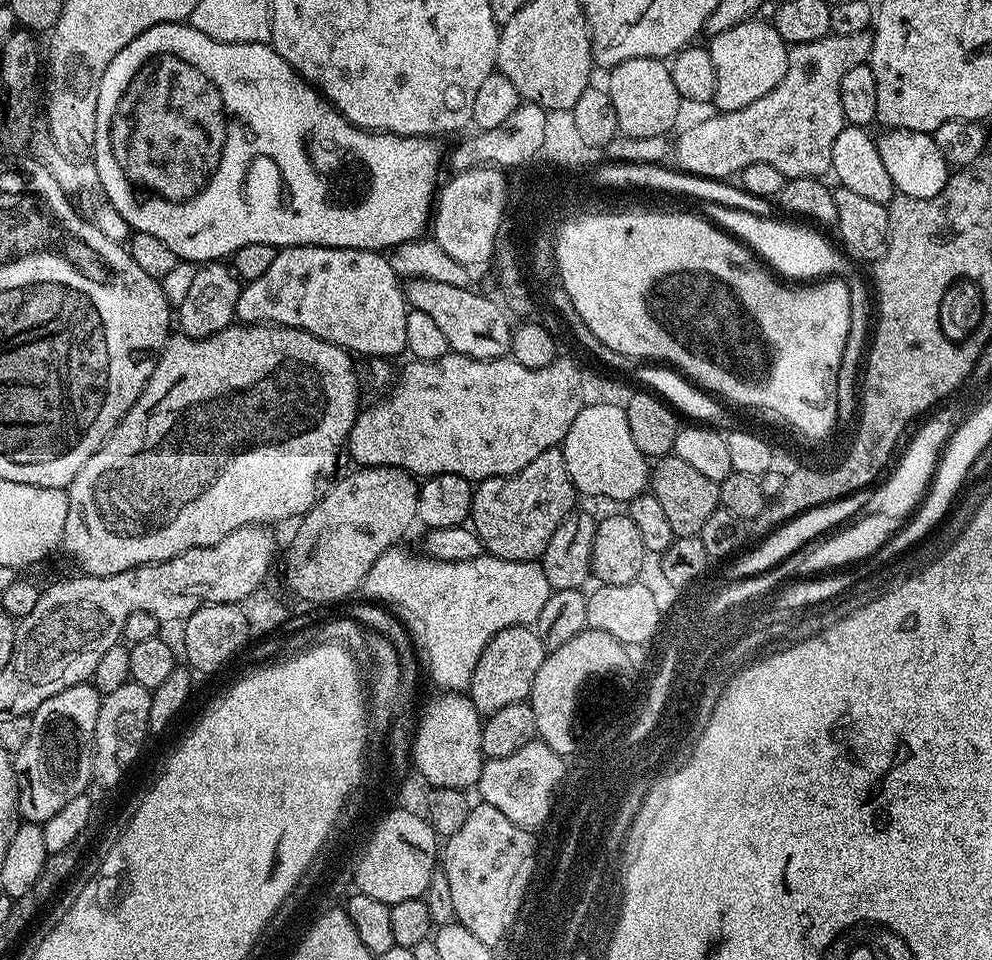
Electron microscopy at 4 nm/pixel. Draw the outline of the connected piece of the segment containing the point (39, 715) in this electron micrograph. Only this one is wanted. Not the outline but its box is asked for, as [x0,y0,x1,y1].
[14,682,102,825]

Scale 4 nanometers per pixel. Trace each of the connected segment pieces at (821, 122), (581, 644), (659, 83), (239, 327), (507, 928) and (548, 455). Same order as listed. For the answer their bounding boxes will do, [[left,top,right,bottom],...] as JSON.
[[674,31,872,180],[530,627,626,756],[606,58,682,138],[63,322,362,576],[442,802,536,943],[470,447,578,561]]

